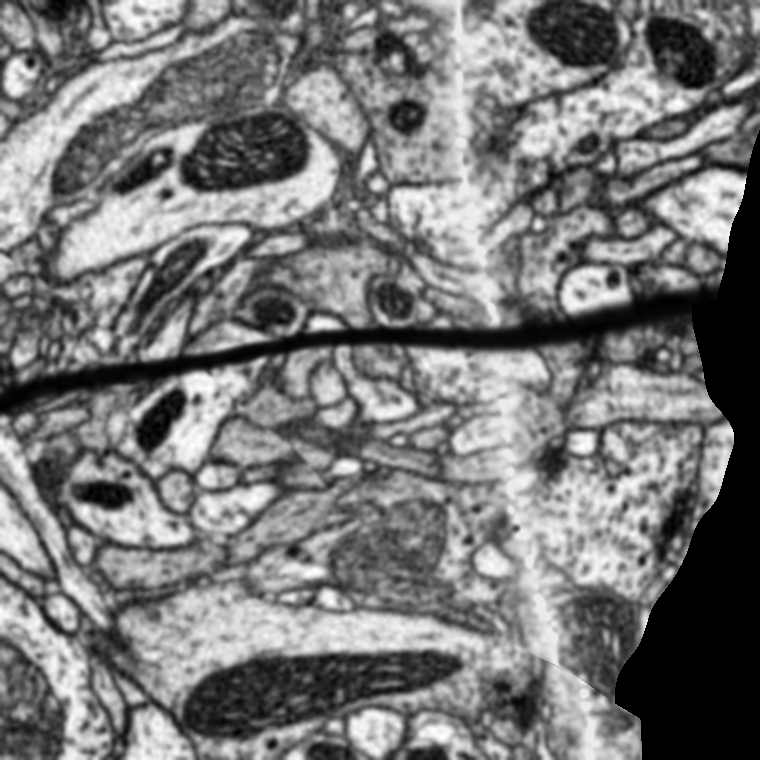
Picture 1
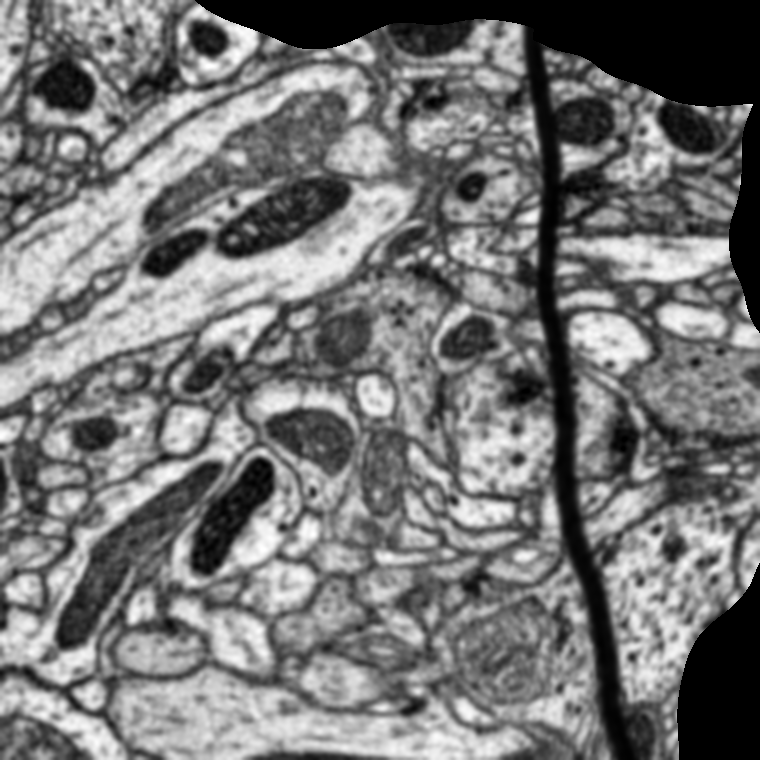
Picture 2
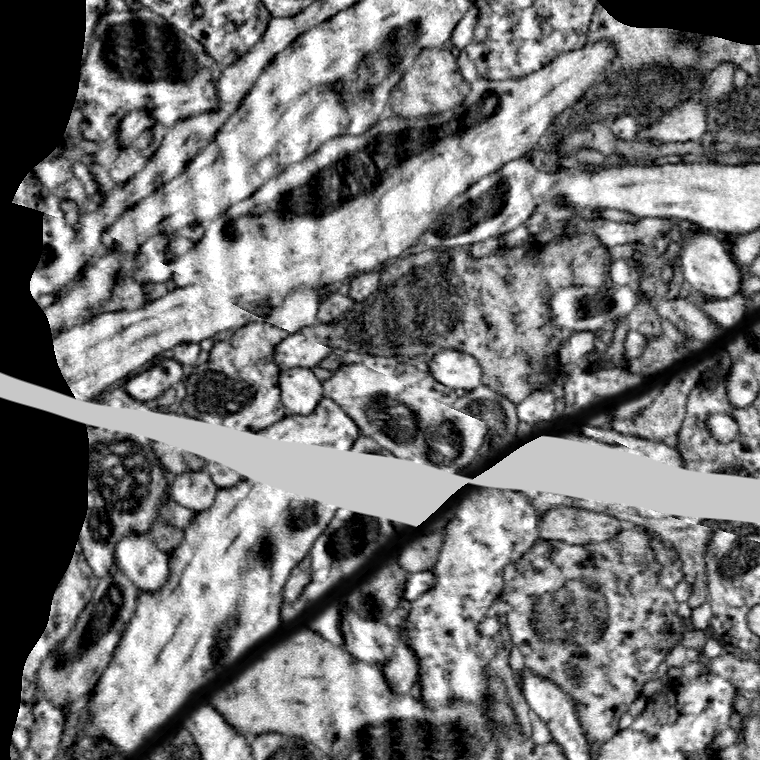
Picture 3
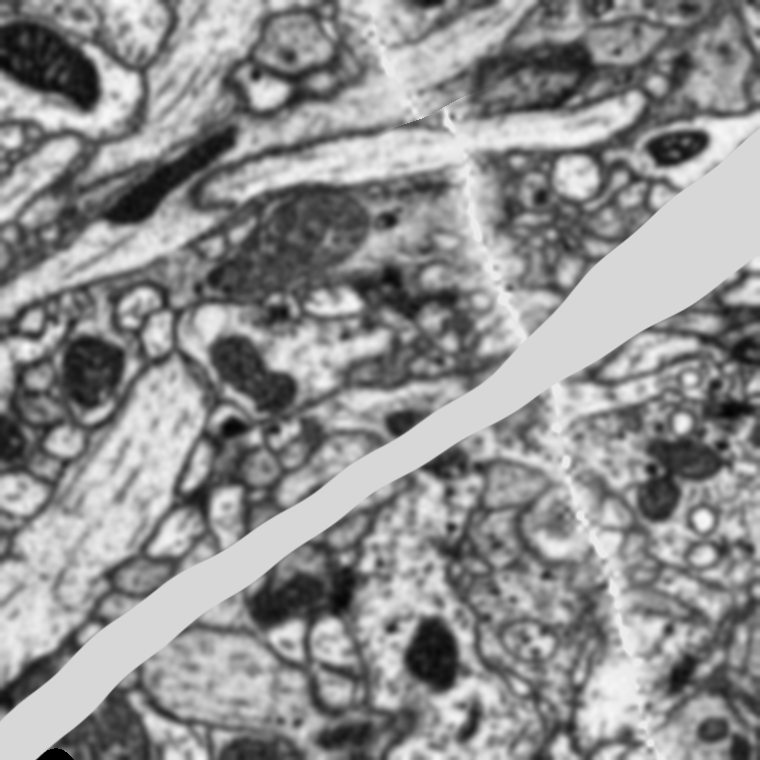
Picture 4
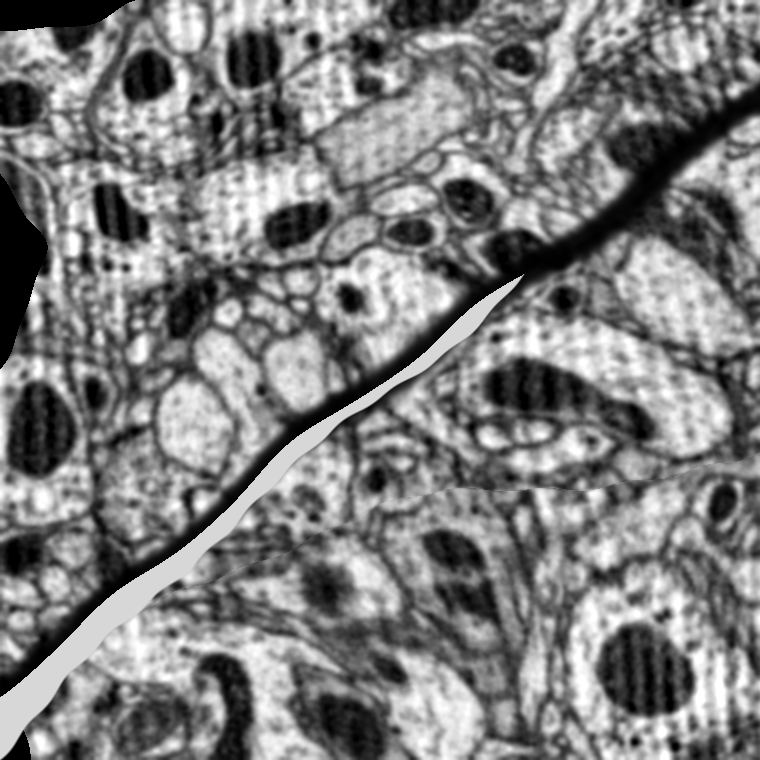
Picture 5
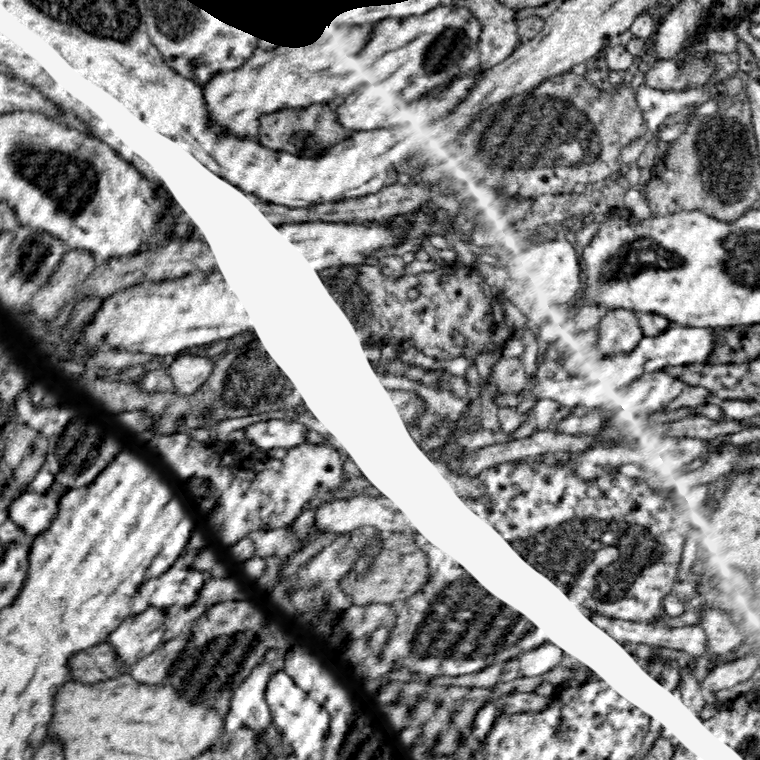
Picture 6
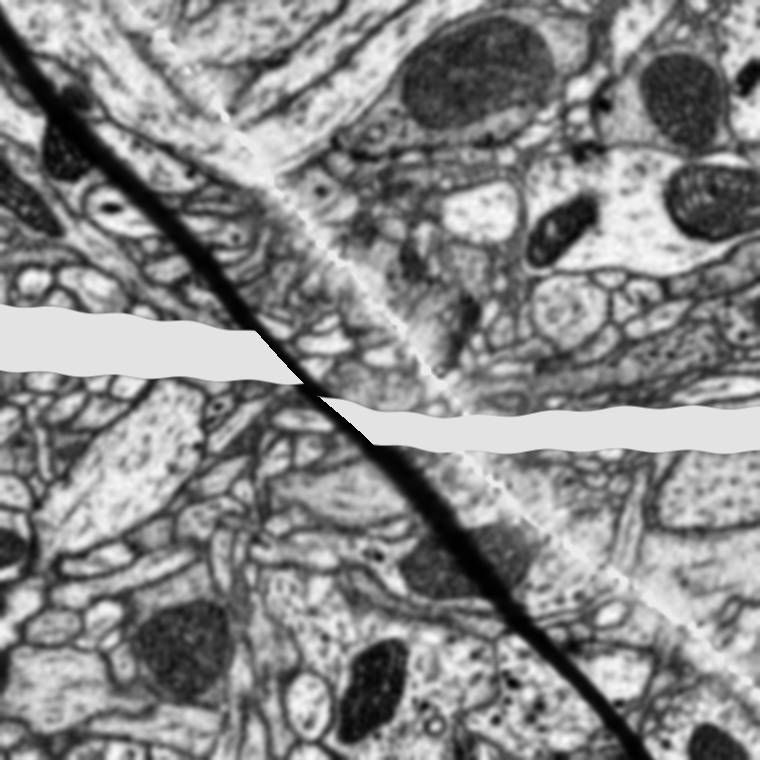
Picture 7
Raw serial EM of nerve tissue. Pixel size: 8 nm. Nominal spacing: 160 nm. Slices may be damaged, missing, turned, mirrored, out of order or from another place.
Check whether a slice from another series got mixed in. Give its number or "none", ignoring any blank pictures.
5

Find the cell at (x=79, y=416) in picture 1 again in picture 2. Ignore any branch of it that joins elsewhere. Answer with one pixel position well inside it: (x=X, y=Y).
(x=31, y=551)

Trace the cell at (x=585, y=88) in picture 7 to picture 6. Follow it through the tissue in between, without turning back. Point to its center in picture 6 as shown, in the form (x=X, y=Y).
(x=657, y=106)

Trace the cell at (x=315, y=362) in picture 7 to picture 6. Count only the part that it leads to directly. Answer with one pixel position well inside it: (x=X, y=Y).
(x=225, y=499)

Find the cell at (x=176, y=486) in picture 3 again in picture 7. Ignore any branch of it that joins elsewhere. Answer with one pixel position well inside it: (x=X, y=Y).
(x=6, y=490)

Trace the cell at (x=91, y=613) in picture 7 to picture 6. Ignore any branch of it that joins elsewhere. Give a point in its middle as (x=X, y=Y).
(x=134, y=640)

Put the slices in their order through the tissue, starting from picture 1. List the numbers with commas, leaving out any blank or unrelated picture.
1, 2, 3, 4, 6, 7

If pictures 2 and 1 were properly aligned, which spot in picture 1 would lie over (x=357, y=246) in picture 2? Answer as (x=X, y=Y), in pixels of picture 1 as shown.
(x=307, y=187)

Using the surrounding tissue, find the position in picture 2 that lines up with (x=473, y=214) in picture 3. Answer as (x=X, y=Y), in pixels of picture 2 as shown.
(x=385, y=248)

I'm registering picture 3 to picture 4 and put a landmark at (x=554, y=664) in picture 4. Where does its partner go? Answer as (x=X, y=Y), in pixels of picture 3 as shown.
(x=596, y=706)

